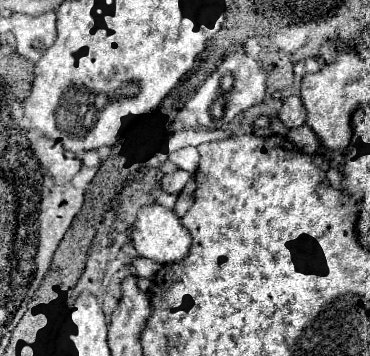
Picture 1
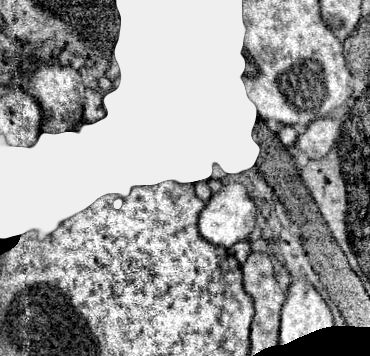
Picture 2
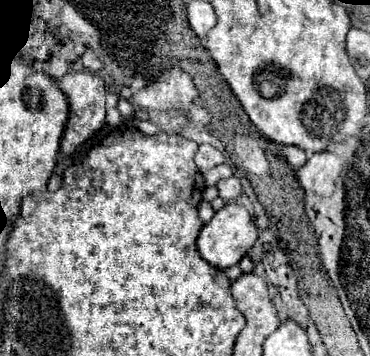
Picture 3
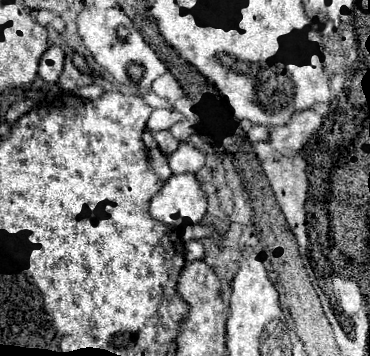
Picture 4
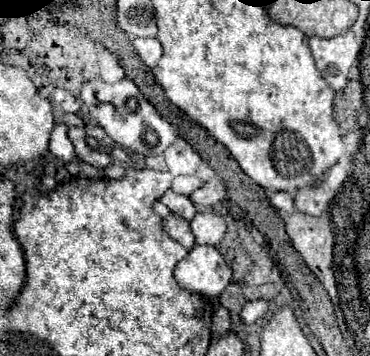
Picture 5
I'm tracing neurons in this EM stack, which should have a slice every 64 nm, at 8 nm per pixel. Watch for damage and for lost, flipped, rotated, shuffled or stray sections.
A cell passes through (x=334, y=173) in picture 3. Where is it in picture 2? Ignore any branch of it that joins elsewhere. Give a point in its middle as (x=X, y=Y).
(x=322, y=135)

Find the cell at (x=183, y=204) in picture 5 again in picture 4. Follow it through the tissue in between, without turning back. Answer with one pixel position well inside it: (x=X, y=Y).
(x=168, y=144)

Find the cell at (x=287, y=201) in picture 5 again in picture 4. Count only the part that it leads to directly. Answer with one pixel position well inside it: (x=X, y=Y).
(x=257, y=134)

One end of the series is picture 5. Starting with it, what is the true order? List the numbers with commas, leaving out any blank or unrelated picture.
5, 4, 1, 2, 3

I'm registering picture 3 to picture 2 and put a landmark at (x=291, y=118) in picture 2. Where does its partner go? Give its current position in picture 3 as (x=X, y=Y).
(x=304, y=149)

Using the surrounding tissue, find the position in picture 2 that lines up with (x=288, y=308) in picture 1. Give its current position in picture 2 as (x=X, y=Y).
(x=102, y=297)

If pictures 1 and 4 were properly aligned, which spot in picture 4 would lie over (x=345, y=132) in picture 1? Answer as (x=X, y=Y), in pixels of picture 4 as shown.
(x=3, y=84)

